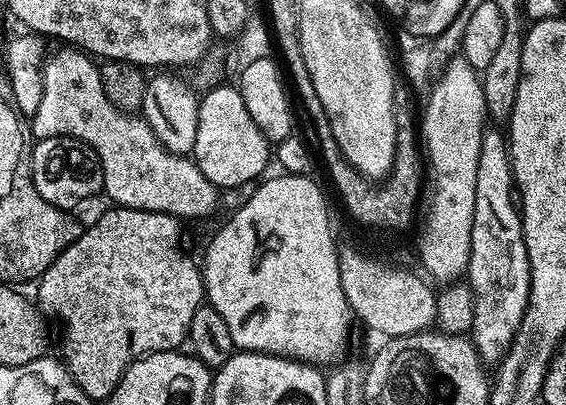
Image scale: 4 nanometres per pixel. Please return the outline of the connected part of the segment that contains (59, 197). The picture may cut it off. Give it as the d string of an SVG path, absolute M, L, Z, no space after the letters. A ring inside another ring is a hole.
M71 135L41 139L32 146L31 180L37 193L41 193L49 205L57 205L63 211L74 212L78 203L103 191L103 170L97 153L93 153L89 145Z

